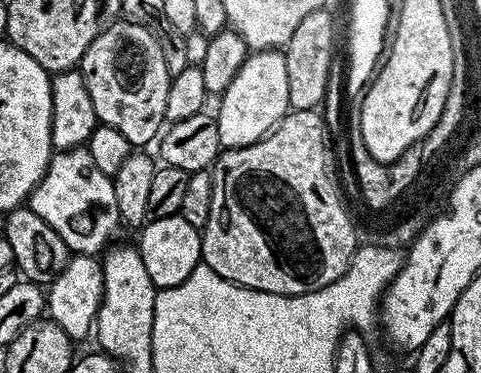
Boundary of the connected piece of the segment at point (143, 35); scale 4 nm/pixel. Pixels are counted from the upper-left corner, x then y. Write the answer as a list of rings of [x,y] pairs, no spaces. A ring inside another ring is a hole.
[[[124,18],[106,24],[95,42],[87,46],[79,71],[100,123],[119,130],[130,146],[149,146],[145,144],[158,139],[166,123],[171,73],[165,52],[148,28]]]

